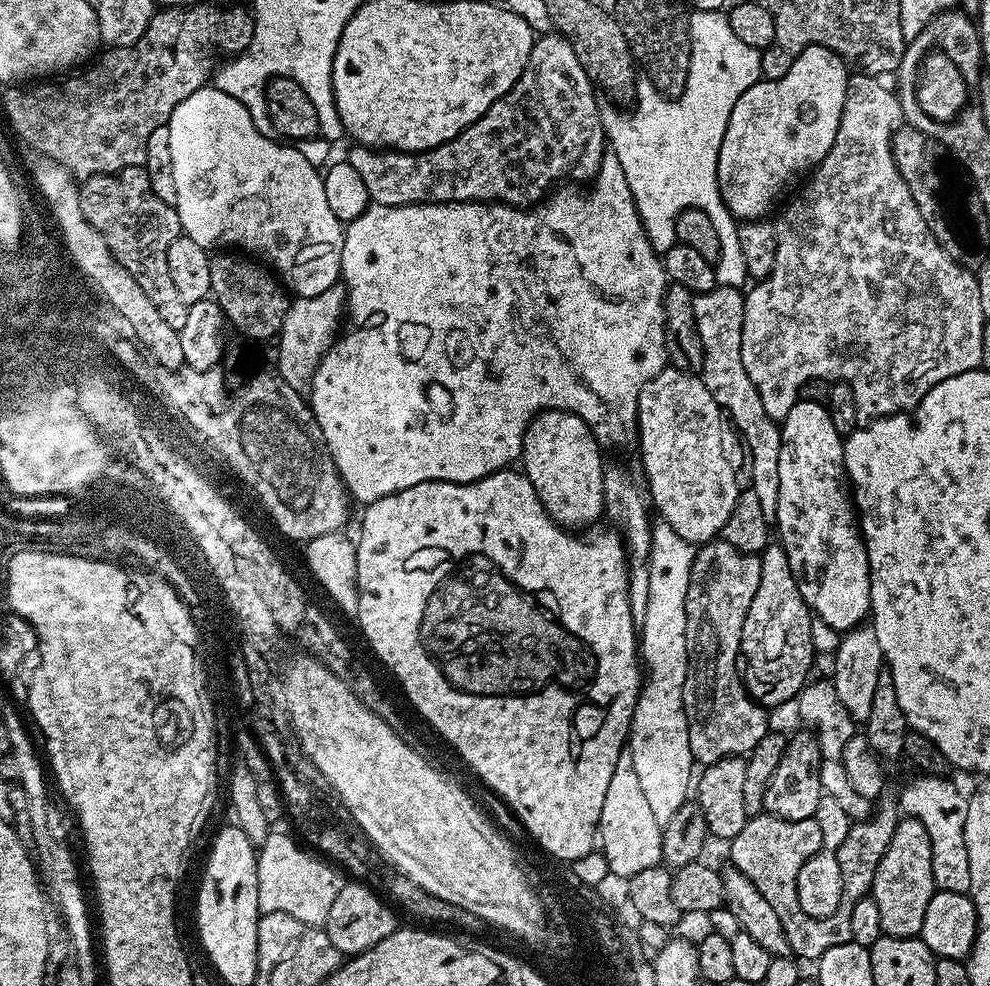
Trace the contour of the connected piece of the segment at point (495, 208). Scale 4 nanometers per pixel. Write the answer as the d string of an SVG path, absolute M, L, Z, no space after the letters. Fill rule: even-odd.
M613 154L605 155L600 169L596 172L596 179L591 181L592 192L579 192L576 186L560 186L551 194L544 197L539 204L531 206L513 206L511 204L498 204L495 202L457 202L454 204L403 204L402 206L382 206L381 204L369 203L368 209L358 218L347 221L344 230L344 245L342 246L342 258L340 259L340 275L343 287L346 289L346 312L352 315L352 329L348 333L337 339L330 351L325 354L319 366L314 370L312 383L310 385L310 407L312 413L316 415L318 426L322 430L322 438L328 447L328 453L332 456L332 461L336 463L336 468L340 471L341 477L360 476L360 496L364 502L371 502L388 496L391 492L401 492L415 484L430 482L431 480L449 480L452 484L473 484L476 480L486 478L495 472L505 471L509 466L521 459L524 451L524 435L530 426L530 422L540 412L549 408L562 410L563 412L573 412L582 418L590 426L590 430L596 435L596 439L601 445L608 444L628 444L637 439L638 429L636 427L636 415L638 414L638 398L640 391L646 386L646 382L663 370L668 364L668 351L664 345L664 292L670 283L667 274L663 276L572 276L572 272L624 272L624 260L628 260L628 272L636 272L636 268L656 268L656 262L661 257L652 249L648 241L646 230L640 221L640 215L634 202L634 194L630 194L630 182L626 182L626 174L622 174L622 162ZM428 380L440 380L440 384L446 389L452 388L452 396L456 396L456 416L452 420L444 420L440 424L440 414L432 416L432 412L424 412L424 400L420 400L420 388L428 384Z

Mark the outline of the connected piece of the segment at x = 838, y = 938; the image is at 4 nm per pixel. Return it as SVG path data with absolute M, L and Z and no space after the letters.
M895 803L892 804L886 805L881 812L879 809L871 818L859 821L849 835L852 837L852 844L856 844L856 856L837 856L837 860L844 860L842 872L844 899L838 906L837 912L825 920L818 918L808 920L809 915L800 916L802 909L800 906L796 908L798 896L792 896L792 880L788 880L788 884L784 884L784 888L764 888L764 884L760 884L760 848L756 848L756 844L752 844L752 840L744 840L744 836L748 836L748 832L739 832L730 842L731 865L742 874L746 874L746 878L750 878L750 882L754 882L754 886L758 886L758 890L762 894L762 898L766 898L766 902L776 904L774 911L780 912L778 918L782 918L782 930L786 930L788 947L793 953L797 952L795 955L801 961L815 962L820 959L822 954L826 954L826 950L830 950L830 946L838 946L851 941L850 914L856 903L862 897L869 895L874 882L874 874L878 870L878 862L882 862L882 854L886 854L886 846L890 846L890 842L894 838L894 830L898 823L898 808Z

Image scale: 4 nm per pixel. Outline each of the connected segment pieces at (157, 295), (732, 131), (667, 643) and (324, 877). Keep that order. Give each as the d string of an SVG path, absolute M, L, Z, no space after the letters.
M142 166L107 172L105 176L89 176L79 189L86 222L99 230L108 251L132 275L134 282L138 282L146 298L158 306L158 314L166 318L169 326L179 330L186 322L189 305L182 302L170 279L170 266L166 266L166 250L170 250L170 242L182 234L175 207L154 194L148 172Z
M810 46L798 54L798 58L777 80L761 78L730 110L730 122L726 122L726 134L718 150L718 174L716 181L722 194L722 202L737 221L759 220L788 192L788 187L800 175L811 173L821 164L834 146L838 134L838 122L842 122L842 106L846 102L849 65L834 50L826 46Z
M663 518L652 525L652 545L650 546L650 602L646 606L646 622L642 626L642 635L638 647L646 669L646 679L632 715L632 729L628 732L627 751L634 762L634 770L642 781L642 790L654 810L661 826L668 824L674 814L689 799L694 784L694 761L690 750L690 734L684 709L684 687L688 673L688 643L686 642L686 592L690 586L690 570L694 566L696 548L683 540Z
M273 831L258 848L258 906L261 913L290 914L298 922L322 926L330 914L330 906L334 906L334 898L338 898L342 879L327 859L313 854L289 836Z

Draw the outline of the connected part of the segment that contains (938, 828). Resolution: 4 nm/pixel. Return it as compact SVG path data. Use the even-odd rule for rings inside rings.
M919 775L903 790L898 804L907 817L922 822L922 826L926 827L937 889L967 894L971 891L970 862L965 842L968 796L950 781L947 777Z

